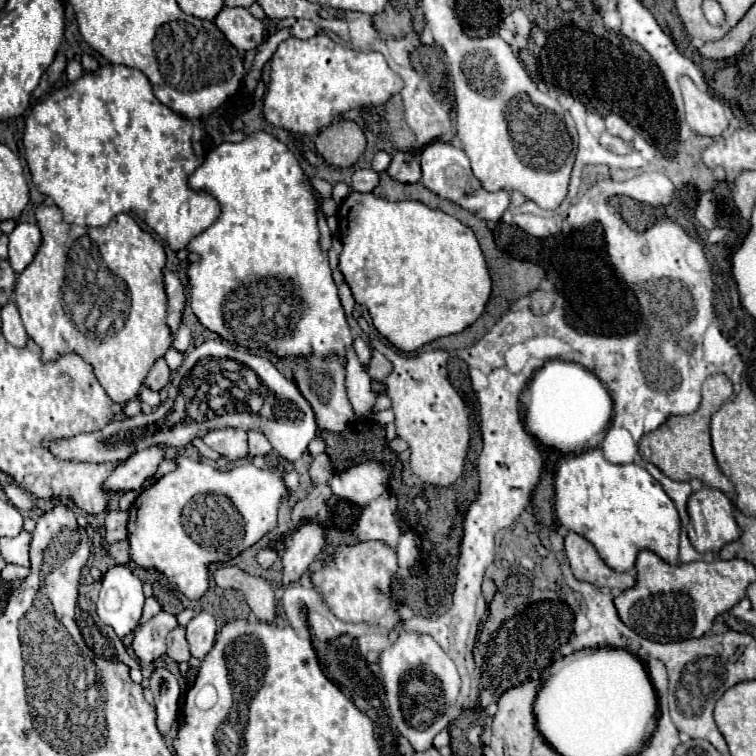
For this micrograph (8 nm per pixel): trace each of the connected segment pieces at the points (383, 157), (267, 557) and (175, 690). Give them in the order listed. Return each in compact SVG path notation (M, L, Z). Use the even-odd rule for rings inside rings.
M378 152L378 154L374 156L374 160L372 160L372 170L376 170L376 172L386 172L388 166L390 166L390 160L392 160L392 156L390 156L388 152Z
M262 548L260 552L258 552L258 556L256 556L256 560L258 560L258 564L264 568L264 570L268 570L274 562L276 562L276 552L274 550L270 550L270 548Z
M156 668L150 678L150 690L158 712L158 730L164 734L177 722L179 714L180 686L176 676L168 668Z

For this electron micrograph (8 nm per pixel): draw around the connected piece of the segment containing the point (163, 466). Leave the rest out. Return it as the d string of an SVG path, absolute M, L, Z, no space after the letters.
M162 460L162 462L160 462L160 466L158 466L158 470L156 470L150 478L146 478L146 482L144 482L142 490L144 490L144 488L148 488L148 486L152 486L156 480L160 480L164 474L172 472L174 468L176 468L176 462L174 462L174 460Z

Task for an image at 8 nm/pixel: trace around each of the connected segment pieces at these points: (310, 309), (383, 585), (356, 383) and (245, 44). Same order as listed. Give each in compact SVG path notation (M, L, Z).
M252 132L242 142L222 142L212 148L202 166L190 174L188 184L196 192L210 194L220 204L216 222L196 234L186 246L188 252L200 256L198 262L186 268L192 296L190 308L200 324L236 346L266 350L284 362L292 362L300 356L316 356L326 362L338 360L346 364L346 350L352 346L354 338L332 280L328 252L318 244L320 202L296 154L266 132Z
M362 542L354 546L338 546L334 560L312 574L312 582L320 588L324 600L340 620L376 624L386 610L390 610L388 586L396 570L396 552L392 548L382 542Z
M354 352L348 354L346 390L348 390L348 400L350 400L350 404L358 416L366 414L376 400L376 396L370 390L370 384L372 384L372 378L368 376L366 370L362 370L356 354Z
M222 8L214 24L236 46L236 50L254 50L264 40L266 20L254 18L246 8Z

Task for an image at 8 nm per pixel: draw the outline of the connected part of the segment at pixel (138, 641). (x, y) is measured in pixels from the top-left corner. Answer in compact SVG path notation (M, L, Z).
M158 612L154 618L150 618L146 624L140 626L140 630L134 634L132 648L140 662L150 664L156 662L160 656L166 654L166 636L170 630L178 626L176 616L168 612Z

